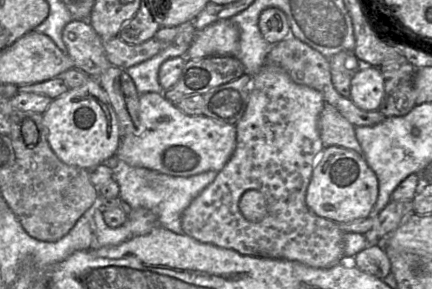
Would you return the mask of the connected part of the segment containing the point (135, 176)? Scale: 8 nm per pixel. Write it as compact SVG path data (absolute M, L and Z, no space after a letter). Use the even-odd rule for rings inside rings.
M119 161L113 170L113 179L119 185L119 197L124 210L146 208L156 214L160 227L176 234L183 233L182 215L190 203L216 178L218 171L206 171L190 177L174 177L146 168L133 167Z

